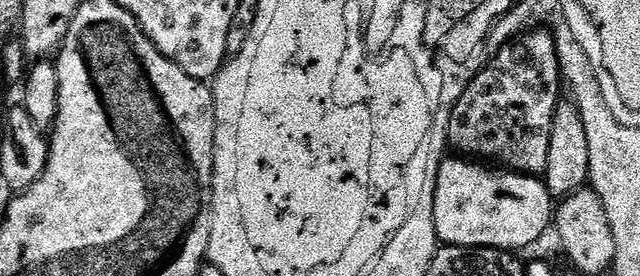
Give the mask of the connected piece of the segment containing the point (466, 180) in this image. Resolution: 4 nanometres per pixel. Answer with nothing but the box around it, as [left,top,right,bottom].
[434,158,556,250]

